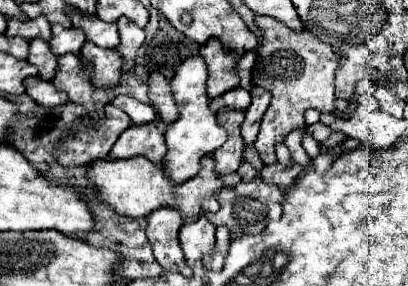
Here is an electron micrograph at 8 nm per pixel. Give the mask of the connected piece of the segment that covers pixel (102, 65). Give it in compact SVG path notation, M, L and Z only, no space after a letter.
M86 42L82 48L82 56L90 58L94 64L94 84L96 86L114 86L118 84L122 76L122 64L124 58L118 54L118 50L106 50L100 46L94 46L92 42Z

